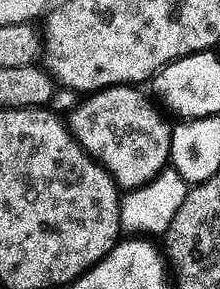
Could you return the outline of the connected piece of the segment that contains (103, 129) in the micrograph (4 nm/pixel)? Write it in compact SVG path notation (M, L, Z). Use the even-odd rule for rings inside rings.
M133 86L107 88L104 92L95 92L88 98L82 99L74 111L67 116L69 131L73 133L73 137L83 146L87 155L92 156L112 174L113 181L122 190L147 186L171 164L173 128L165 121L166 113L152 99L149 101L141 92L144 91Z

